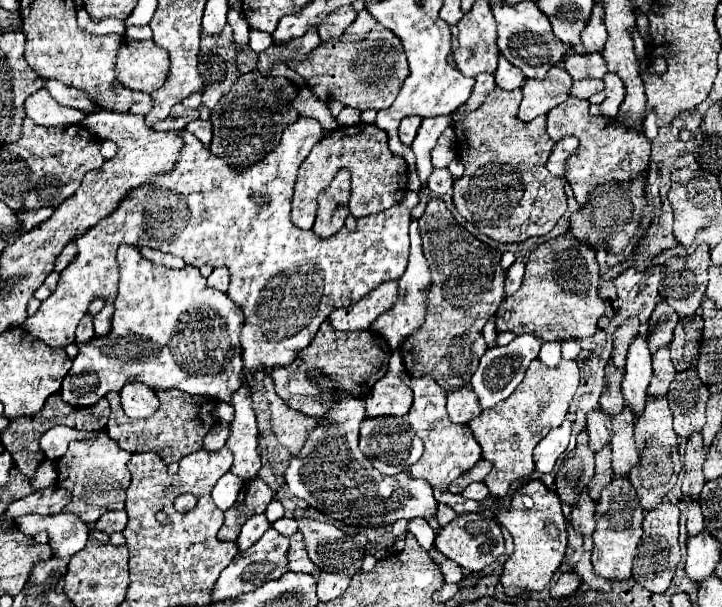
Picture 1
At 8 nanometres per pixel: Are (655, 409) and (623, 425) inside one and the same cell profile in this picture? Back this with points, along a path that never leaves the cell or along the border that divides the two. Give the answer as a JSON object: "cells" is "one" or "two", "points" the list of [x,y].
{"cells":"two","points":[[629,477],[630,470],[633,468],[634,464],[637,464],[637,461],[639,460],[638,451],[635,445],[634,434],[635,415]]}

